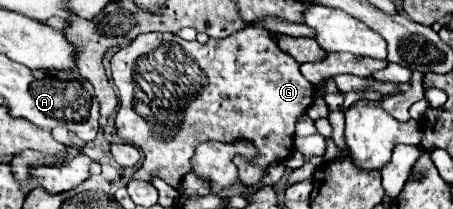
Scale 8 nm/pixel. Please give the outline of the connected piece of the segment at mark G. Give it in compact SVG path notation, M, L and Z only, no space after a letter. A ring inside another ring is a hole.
M256 26L242 28L226 38L210 38L206 44L200 44L198 40L186 42L170 32L148 32L140 34L132 44L118 50L112 56L112 80L120 98L114 126L116 136L138 146L138 150L144 154L142 166L134 178L150 180L152 176L158 176L170 186L176 186L178 180L190 172L190 158L196 144L206 140L232 142L234 138L244 136L258 146L262 156L256 160L256 164L248 164L240 156L234 156L234 164L238 166L238 174L244 184L258 184L266 176L272 162L286 160L290 156L294 150L296 120L306 114L316 98L316 86L302 76L300 64L290 56L282 54L282 58L286 60L280 62L280 48L276 42L270 36L264 38L264 28ZM160 42L176 42L184 54L192 54L192 62L196 62L196 66L200 66L200 70L206 74L204 82L200 82L200 86L196 86L188 98L172 98L182 104L172 108L172 112L180 118L174 126L164 122L160 126L152 126L150 120L132 110L132 98L136 98L136 70L132 70L132 66L136 66L136 58L140 58L144 50L156 50Z

